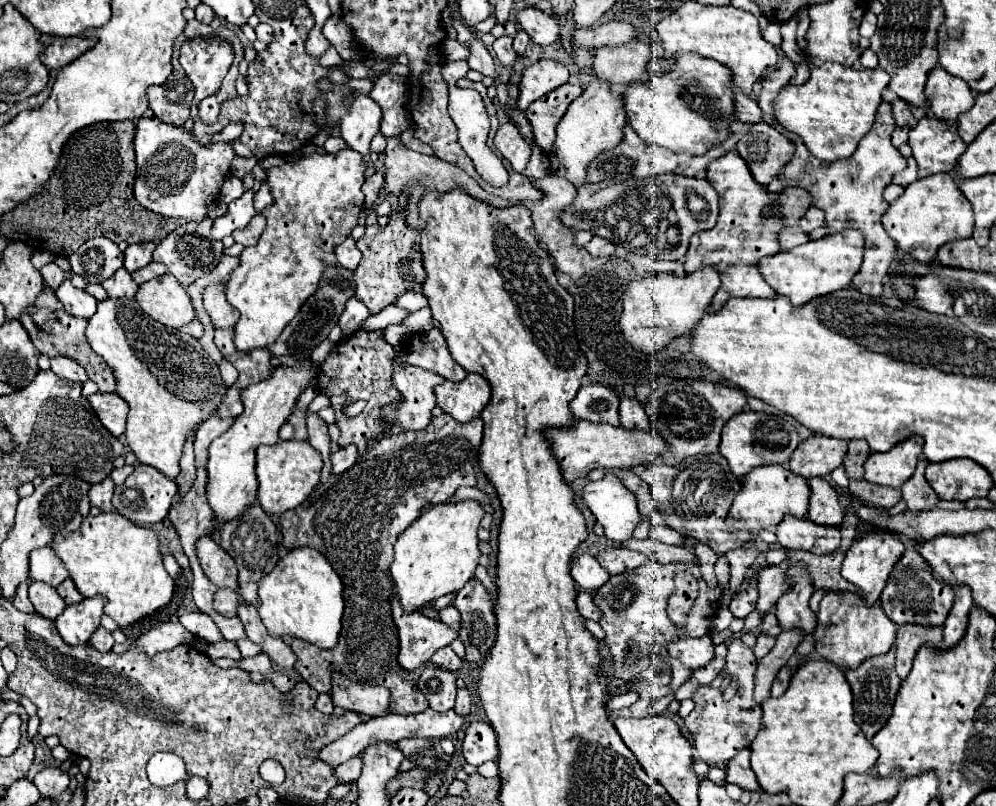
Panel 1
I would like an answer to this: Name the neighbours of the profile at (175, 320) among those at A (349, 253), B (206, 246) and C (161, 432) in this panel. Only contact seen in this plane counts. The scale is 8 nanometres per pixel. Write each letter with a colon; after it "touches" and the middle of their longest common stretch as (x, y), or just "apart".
A: apart
B: touches (176, 279)
C: touches (152, 317)

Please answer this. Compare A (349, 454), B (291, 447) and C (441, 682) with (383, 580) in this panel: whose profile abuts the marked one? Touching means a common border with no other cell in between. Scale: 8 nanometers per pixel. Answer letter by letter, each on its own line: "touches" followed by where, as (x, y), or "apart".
A: touches (350, 467)
B: touches (295, 507)
C: touches (421, 690)

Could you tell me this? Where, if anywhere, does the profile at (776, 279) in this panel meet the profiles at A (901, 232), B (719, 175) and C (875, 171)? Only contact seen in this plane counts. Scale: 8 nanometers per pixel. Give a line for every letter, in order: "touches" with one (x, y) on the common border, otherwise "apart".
A: apart
B: touches (763, 276)
C: touches (863, 245)

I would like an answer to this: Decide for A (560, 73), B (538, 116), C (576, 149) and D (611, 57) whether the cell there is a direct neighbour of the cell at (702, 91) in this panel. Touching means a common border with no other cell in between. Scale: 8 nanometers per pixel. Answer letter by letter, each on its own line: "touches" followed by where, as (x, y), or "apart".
A: apart
B: apart
C: touches (625, 109)
D: touches (642, 80)

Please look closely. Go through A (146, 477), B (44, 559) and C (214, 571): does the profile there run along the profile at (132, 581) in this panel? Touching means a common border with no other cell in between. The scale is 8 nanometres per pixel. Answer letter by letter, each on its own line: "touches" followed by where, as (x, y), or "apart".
A: touches (130, 519)
B: touches (60, 559)
C: apart

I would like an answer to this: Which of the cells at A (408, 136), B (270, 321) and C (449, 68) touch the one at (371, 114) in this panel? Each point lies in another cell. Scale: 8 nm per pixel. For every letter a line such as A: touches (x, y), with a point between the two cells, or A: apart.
A: apart
B: touches (357, 151)
C: apart

